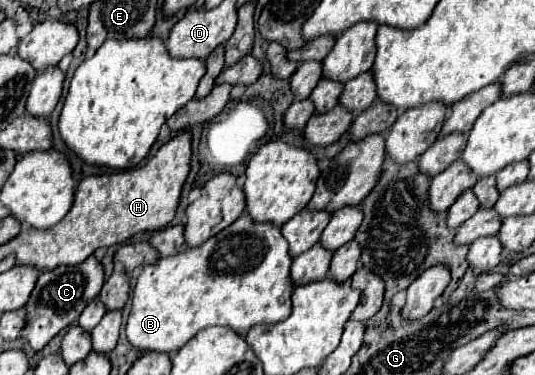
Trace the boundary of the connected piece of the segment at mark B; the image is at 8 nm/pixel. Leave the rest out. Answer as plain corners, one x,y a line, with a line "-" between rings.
243,212
231,226
211,236
207,242
195,248
181,250
169,258
161,258
155,264
143,266
135,292
133,306
127,318
127,338
137,350
177,352
199,330
209,326
233,328
239,334
255,324
277,324
291,314
291,294
295,290
291,282
289,244
281,236
281,228
275,224
259,224
247,212

